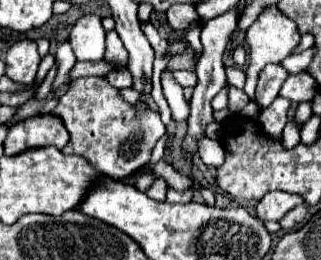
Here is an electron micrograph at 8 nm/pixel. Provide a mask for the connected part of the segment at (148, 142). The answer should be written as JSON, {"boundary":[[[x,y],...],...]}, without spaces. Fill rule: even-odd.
{"boundary":[[[104,76],[74,78],[68,86],[68,92],[58,98],[58,106],[50,114],[58,116],[70,132],[70,142],[66,144],[66,148],[62,148],[62,152],[66,156],[84,156],[102,174],[114,178],[124,178],[144,168],[150,162],[154,144],[166,132],[166,126],[162,124],[158,112],[138,110],[128,104],[118,94],[118,88],[108,84]]]}

